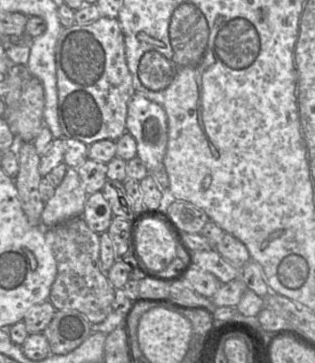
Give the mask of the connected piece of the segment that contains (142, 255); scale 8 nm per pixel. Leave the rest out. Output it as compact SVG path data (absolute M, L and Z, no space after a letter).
M154 216L144 219L138 225L134 252L139 266L162 271L179 258L182 243L168 218Z

